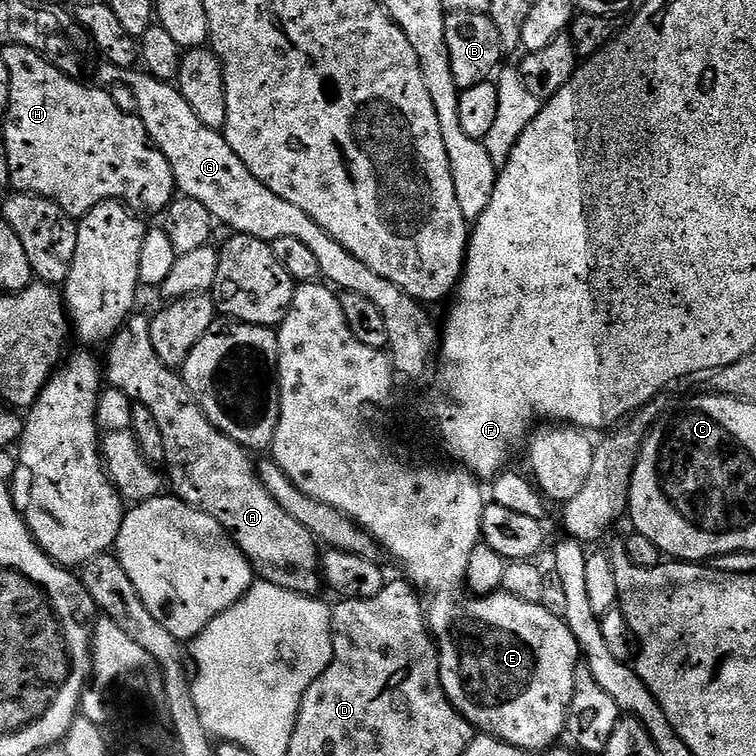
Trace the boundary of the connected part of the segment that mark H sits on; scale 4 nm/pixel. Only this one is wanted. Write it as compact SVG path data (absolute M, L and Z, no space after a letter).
M5 44L2 55L6 58L6 70L10 70L10 106L2 121L2 138L6 142L11 187L15 191L30 192L52 200L73 218L83 218L104 200L123 201L140 214L160 214L167 209L178 192L176 179L170 170L170 162L166 162L148 137L139 116L118 110L111 91L100 86L91 88L88 84L79 84L79 79L58 71L46 57L26 46Z

